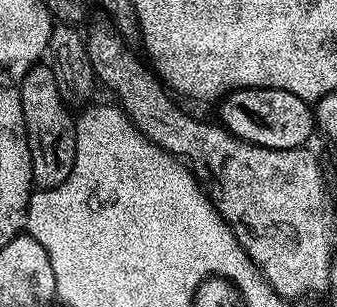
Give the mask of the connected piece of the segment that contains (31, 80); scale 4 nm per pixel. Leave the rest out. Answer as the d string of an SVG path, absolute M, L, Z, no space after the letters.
M38 63L33 68L24 70L19 84L23 119L33 164L33 183L37 189L51 189L59 183L63 183L67 179L67 175L71 175L71 167L75 163L75 155L69 155L69 153L75 153L75 151L69 151L69 147L75 147L75 141L67 139L65 149L63 149L65 155L53 155L53 109L55 109L55 123L61 123L63 113L69 113L67 121L75 121L75 117L68 104L59 107L59 99L62 95L59 84L55 81L55 75L52 74L48 64Z

